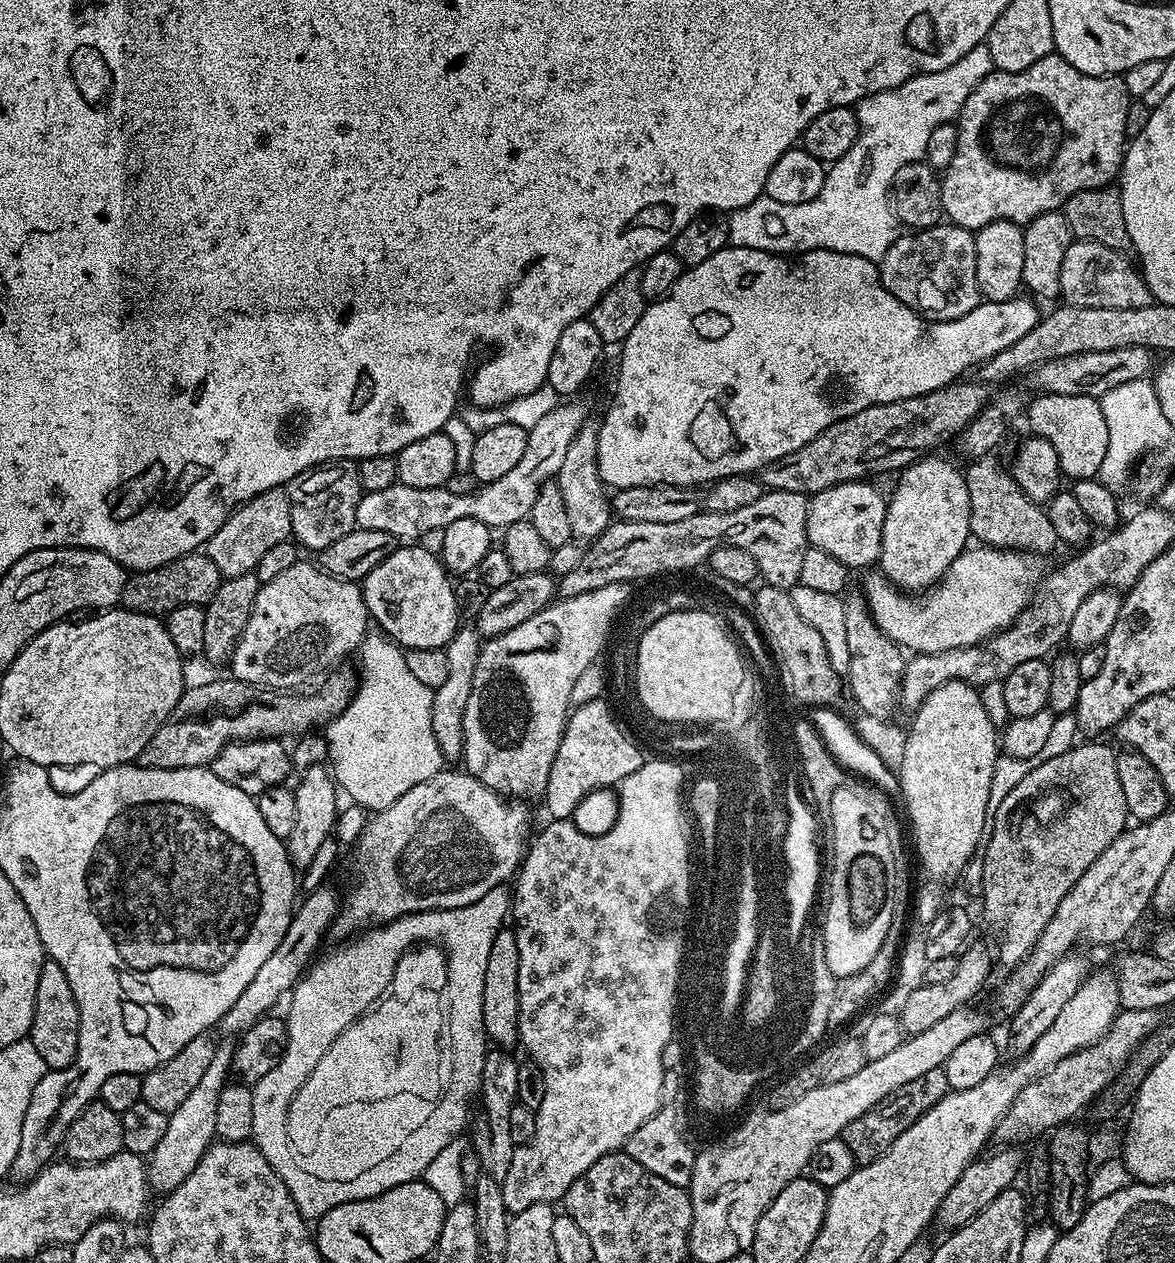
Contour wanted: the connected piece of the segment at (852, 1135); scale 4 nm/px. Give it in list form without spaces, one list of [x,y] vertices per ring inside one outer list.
[[[943,1068],[930,1070],[930,1074],[922,1074],[922,1078],[914,1078],[905,1088],[901,1088],[895,1097],[896,1105],[892,1108],[892,1113],[888,1116],[887,1103],[878,1104],[871,1108],[862,1118],[854,1118],[850,1126],[846,1126],[842,1133],[842,1138],[846,1146],[850,1146],[850,1154],[854,1154],[857,1165],[869,1164],[876,1159],[884,1149],[889,1148],[896,1139],[907,1130],[907,1128],[920,1117],[923,1112],[935,1106],[943,1096],[948,1095],[950,1089],[947,1084],[946,1074]]]

